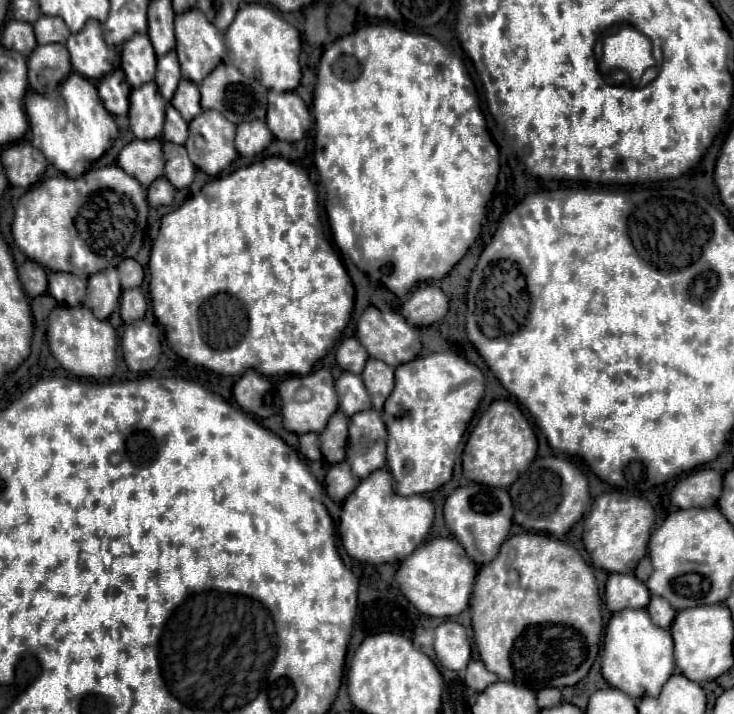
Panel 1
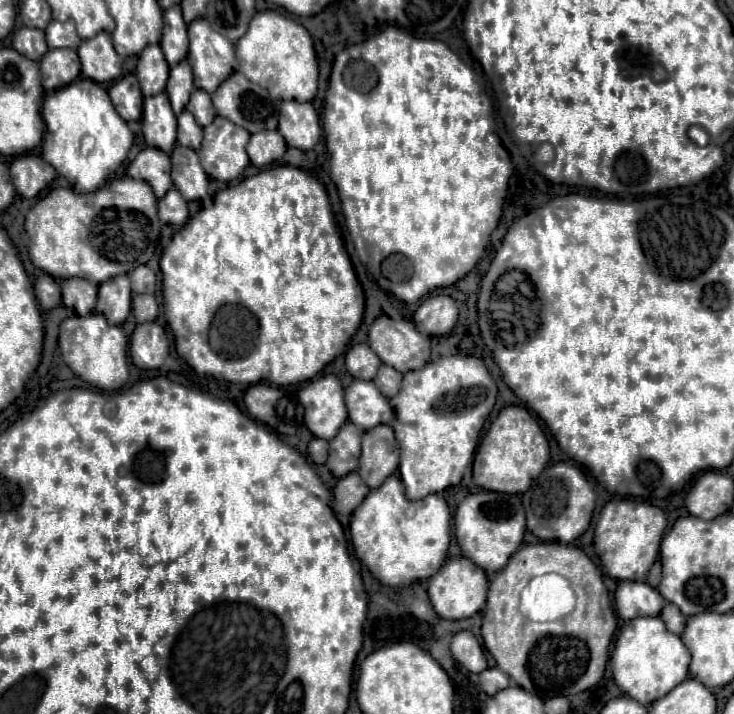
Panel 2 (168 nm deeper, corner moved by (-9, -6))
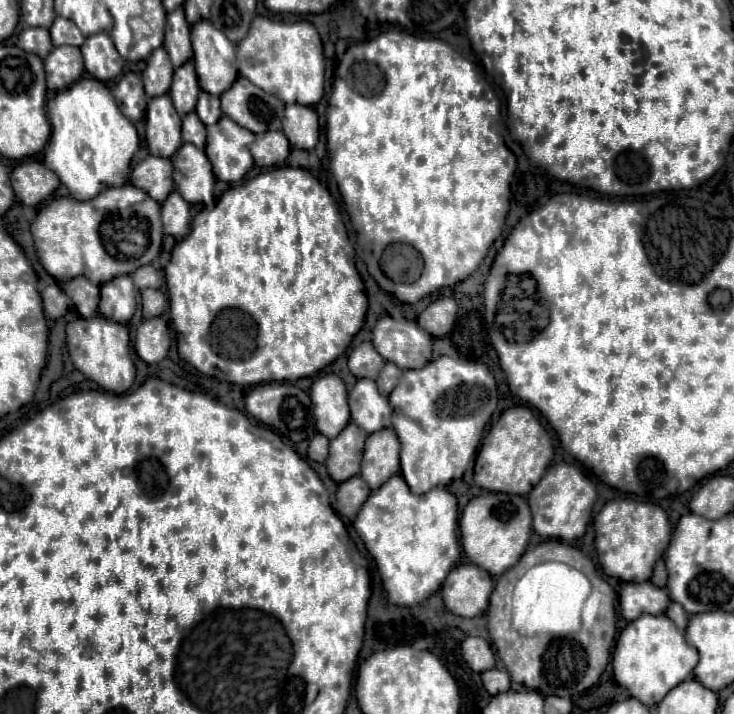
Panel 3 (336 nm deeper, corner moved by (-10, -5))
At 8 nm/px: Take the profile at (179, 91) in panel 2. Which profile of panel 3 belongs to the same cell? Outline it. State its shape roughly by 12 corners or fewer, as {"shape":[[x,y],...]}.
{"shape":[[194,62],[174,72],[170,88],[176,112],[190,114],[198,86]]}

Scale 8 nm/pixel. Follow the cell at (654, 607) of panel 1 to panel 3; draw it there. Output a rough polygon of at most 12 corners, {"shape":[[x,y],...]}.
{"shape":[[672,602],[666,610],[680,630],[688,624],[688,614],[678,602]]}

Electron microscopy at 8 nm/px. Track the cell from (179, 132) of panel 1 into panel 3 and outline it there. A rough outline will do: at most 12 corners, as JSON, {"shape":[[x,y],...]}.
{"shape":[[196,112],[184,116],[184,142],[206,146],[206,126]]}

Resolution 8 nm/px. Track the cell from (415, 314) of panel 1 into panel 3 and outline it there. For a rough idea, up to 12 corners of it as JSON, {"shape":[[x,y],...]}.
{"shape":[[454,298],[432,302],[418,316],[418,324],[434,338],[452,330]]}

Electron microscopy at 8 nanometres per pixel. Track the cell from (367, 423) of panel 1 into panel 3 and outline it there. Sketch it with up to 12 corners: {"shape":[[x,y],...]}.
{"shape":[[392,428],[366,440],[360,476],[378,490],[400,474]]}

